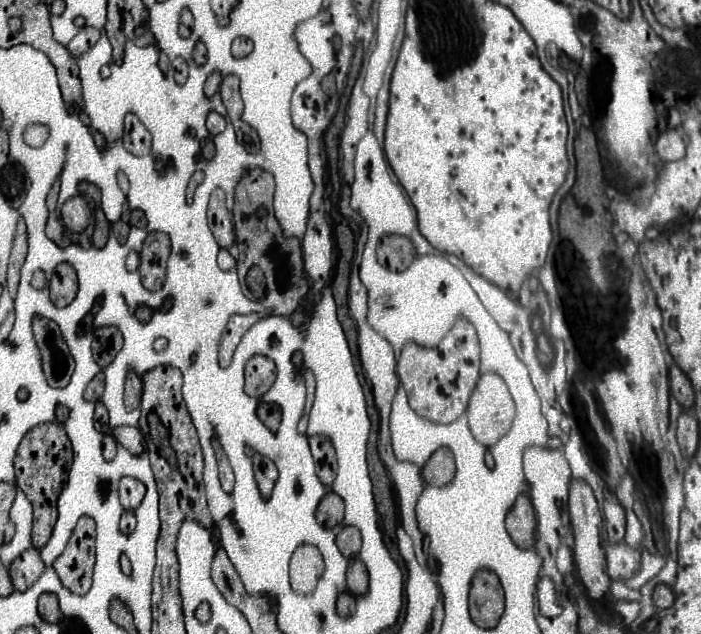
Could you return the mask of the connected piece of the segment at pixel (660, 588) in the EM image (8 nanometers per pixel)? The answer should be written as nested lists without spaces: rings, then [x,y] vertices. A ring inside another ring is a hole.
[[[657,585],[655,591],[653,591],[653,603],[657,609],[667,609],[671,607],[675,601],[673,597],[673,591],[667,587],[667,585]]]

